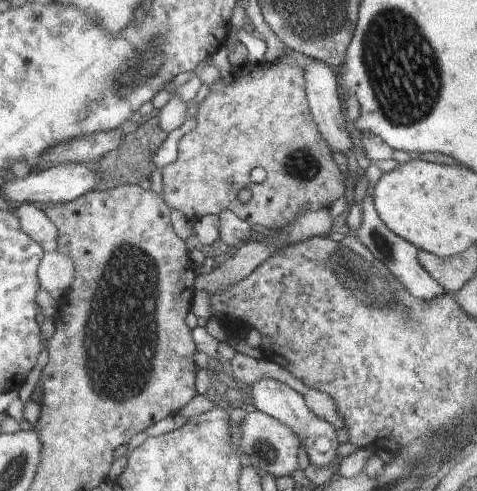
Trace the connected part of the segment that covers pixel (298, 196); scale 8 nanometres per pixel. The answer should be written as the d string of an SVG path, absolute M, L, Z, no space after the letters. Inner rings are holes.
M286 55L273 62L256 65L248 62L233 70L232 74L230 84L220 78L209 86L210 94L198 106L196 126L180 137L176 161L161 170L161 195L170 210L180 210L190 221L230 211L249 225L277 230L289 225L298 213L327 208L343 196L345 176L312 118L303 85L303 72L298 63ZM253 168L266 171L266 179L261 184L250 180ZM244 188L252 192L252 197L241 203L237 192Z

